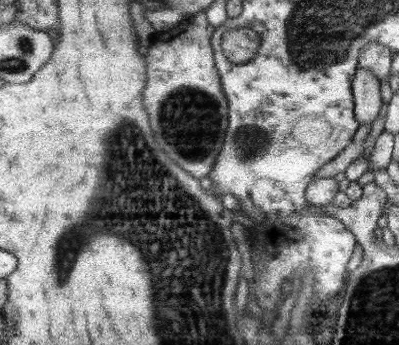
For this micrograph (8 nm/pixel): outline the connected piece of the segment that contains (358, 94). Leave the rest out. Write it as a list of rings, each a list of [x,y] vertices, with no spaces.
[[[357,67],[351,82],[354,99],[354,115],[360,125],[371,123],[382,110],[381,82],[368,68]]]

